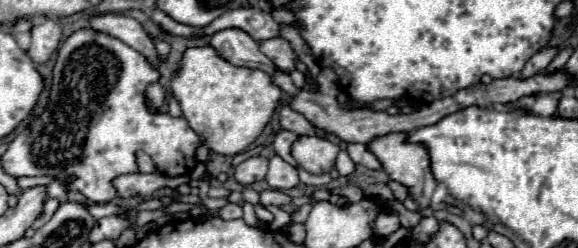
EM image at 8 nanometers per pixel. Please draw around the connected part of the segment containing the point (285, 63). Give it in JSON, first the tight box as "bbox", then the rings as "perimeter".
{"bbox":[260,37,298,73],"perimeter":[[[274,37],[274,39],[268,39],[268,41],[262,41],[260,43],[260,51],[274,61],[274,65],[280,69],[280,71],[286,71],[286,73],[292,73],[296,69],[296,61],[298,61],[298,55],[294,53],[294,49],[290,47],[290,43],[284,39],[284,37]]]}

